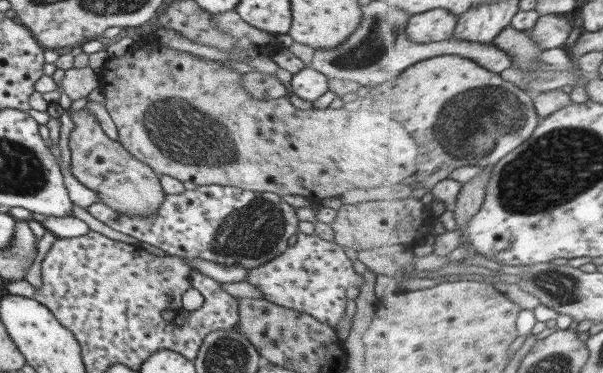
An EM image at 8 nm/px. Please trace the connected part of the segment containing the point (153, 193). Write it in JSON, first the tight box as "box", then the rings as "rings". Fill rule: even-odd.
{"box":[68,109,166,217],"rings":[[[86,109],[70,112],[69,118],[74,124],[68,136],[72,176],[82,186],[93,190],[97,194],[97,201],[113,211],[129,217],[145,217],[155,213],[166,195],[158,175],[147,164],[128,154],[118,142],[106,137],[94,115]]]}

